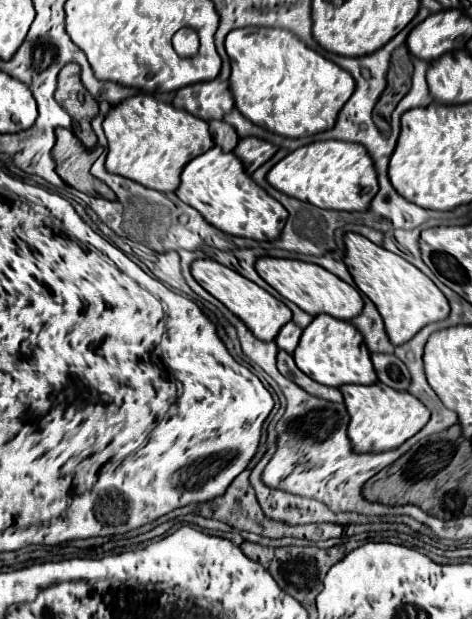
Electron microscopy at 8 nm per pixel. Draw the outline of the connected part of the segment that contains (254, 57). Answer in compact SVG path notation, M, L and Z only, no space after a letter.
M235 29L227 35L225 49L231 59L229 85L235 107L255 125L283 137L307 137L331 129L339 109L355 91L347 71L309 49L287 29Z

